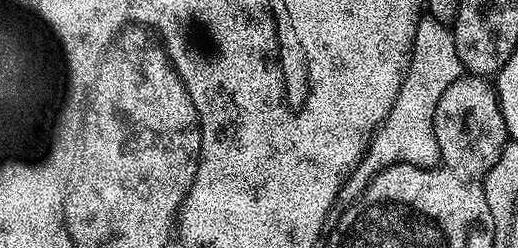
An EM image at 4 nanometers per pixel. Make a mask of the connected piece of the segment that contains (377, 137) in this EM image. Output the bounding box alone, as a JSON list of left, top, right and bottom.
[325,16,462,232]

